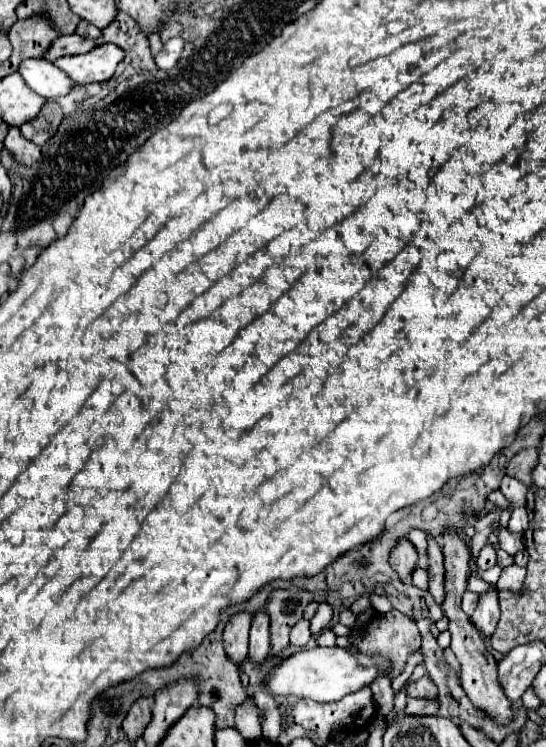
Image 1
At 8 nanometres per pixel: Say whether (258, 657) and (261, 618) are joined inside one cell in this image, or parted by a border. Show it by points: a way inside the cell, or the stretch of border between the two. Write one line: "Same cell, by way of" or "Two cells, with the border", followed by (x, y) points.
Same cell, by way of (263, 638)

